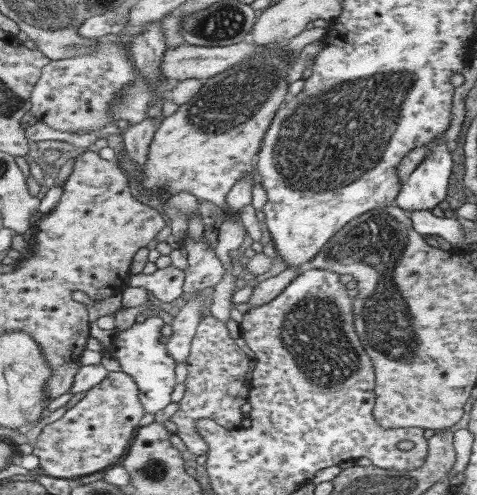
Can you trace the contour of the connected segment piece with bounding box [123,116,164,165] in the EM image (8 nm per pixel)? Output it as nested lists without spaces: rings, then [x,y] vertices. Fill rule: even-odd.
[[[146,118],[142,123],[130,125],[123,133],[124,145],[129,156],[138,165],[146,161],[149,145],[152,143],[153,136],[163,122],[162,118]]]

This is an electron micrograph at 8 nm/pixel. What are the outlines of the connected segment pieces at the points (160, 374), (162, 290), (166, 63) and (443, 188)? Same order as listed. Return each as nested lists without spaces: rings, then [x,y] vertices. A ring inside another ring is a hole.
[[[156,315],[147,317],[144,322],[134,323],[130,328],[115,333],[114,339],[110,346],[110,354],[116,359],[121,367],[122,372],[128,373],[138,386],[138,399],[144,407],[145,413],[155,413],[158,410],[166,408],[172,402],[172,392],[176,386],[176,363],[171,358],[162,343],[162,326],[163,319]]]
[[[173,264],[157,269],[152,274],[138,273],[131,275],[129,286],[142,286],[152,292],[162,302],[174,302],[183,293],[185,272]]]
[[[245,40],[230,46],[194,46],[192,44],[178,45],[172,49],[166,49],[162,55],[162,63],[160,63],[161,76],[172,80],[184,81],[187,79],[210,79],[228,68],[234,68],[238,62],[244,62],[252,56],[256,56],[262,50],[260,45],[256,45],[251,41]]]
[[[443,136],[440,139],[435,139],[430,145],[426,146],[431,150],[431,154],[426,157],[418,168],[408,176],[402,183],[402,188],[396,196],[395,205],[405,212],[410,211],[432,211],[448,196],[448,186],[450,182],[450,175],[453,173],[453,159],[452,154],[447,150],[446,140]]]

